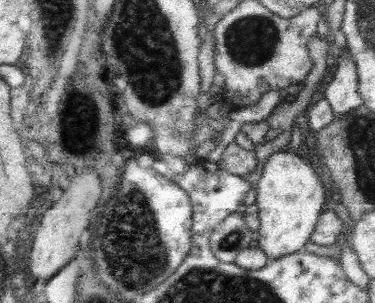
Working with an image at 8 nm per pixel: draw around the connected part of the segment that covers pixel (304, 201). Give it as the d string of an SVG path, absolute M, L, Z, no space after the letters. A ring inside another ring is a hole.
M275 152L268 157L258 183L256 183L257 196L254 206L258 209L258 228L255 234L255 244L264 251L266 257L278 259L284 255L303 251L304 245L310 242L310 235L318 223L320 212L327 208L324 204L325 190L322 181L312 169L312 166L304 161L298 153Z

